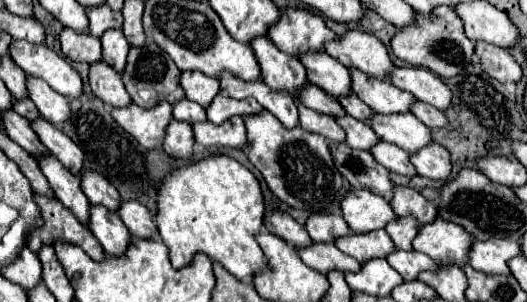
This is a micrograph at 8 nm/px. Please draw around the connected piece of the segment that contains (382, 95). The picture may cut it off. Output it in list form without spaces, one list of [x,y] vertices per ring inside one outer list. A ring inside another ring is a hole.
[[[350,68],[352,78],[352,92],[366,102],[374,112],[380,114],[400,114],[408,112],[410,104],[414,104],[414,96],[390,84],[388,80],[380,80],[374,76],[364,74],[358,68]]]

